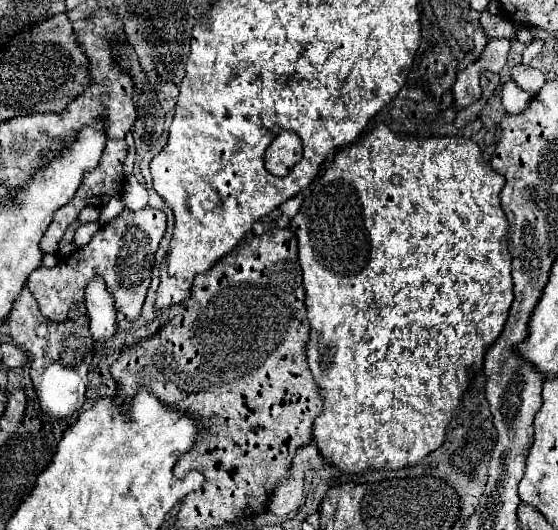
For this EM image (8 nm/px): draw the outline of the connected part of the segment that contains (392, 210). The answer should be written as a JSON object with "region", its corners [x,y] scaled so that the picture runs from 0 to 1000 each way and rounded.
{"region":[[[681,232],[677,236],[677,247],[663,251],[656,258],[656,266],[642,270],[642,274],[631,274],[616,285],[606,285],[602,296],[599,296],[599,311],[591,319],[584,319],[584,326],[577,326],[573,338],[566,338],[566,357],[563,364],[556,368],[556,379],[545,379],[538,387],[538,398],[530,402],[530,409],[523,413],[520,421],[520,436],[527,436],[530,451],[534,451],[534,489],[538,489],[538,504],[541,504],[541,515],[545,515],[545,545],[548,545],[548,598],[556,606],[556,643],[552,643],[552,689],[556,689],[556,700],[566,715],[566,723],[573,726],[577,734],[577,745],[581,745],[581,772],[577,779],[566,787],[563,794],[563,832],[573,847],[573,855],[591,866],[609,889],[616,892],[649,892],[663,881],[670,885],[713,885],[713,881],[728,881],[728,877],[746,877],[756,862],[763,862],[771,851],[785,847],[785,840],[792,840],[796,832],[796,821],[799,821],[799,802],[806,798],[806,791],[814,787],[814,779],[824,772],[824,749],[828,742],[835,738],[835,730],[842,726],[842,719],[849,715],[853,704],[864,700],[864,685],[867,685],[867,666],[875,662],[875,655],[889,643],[889,636],[896,632],[903,609],[907,609],[907,598],[910,598],[910,583],[918,575],[918,485],[910,477],[910,413],[896,391],[896,360],[903,353],[903,334],[896,326],[889,326],[878,308],[867,308],[864,300],[864,289],[858,275],[842,262],[814,255],[806,258],[742,258],[742,255],[731,255],[731,251],[713,251],[713,247],[703,247],[699,243],[699,232]]]}

